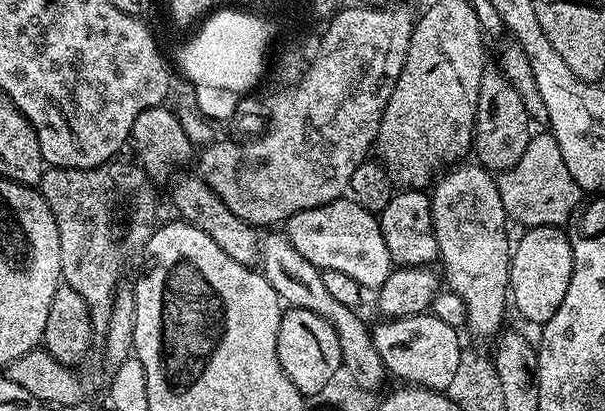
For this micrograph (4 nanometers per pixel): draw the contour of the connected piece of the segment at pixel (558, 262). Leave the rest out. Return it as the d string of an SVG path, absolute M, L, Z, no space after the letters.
M560 226L555 227L531 227L524 232L521 240L516 240L509 256L509 286L508 294L511 303L517 306L517 311L529 323L544 325L563 305L563 297L567 297L567 285L571 285L573 276L573 245L574 240L564 235Z

